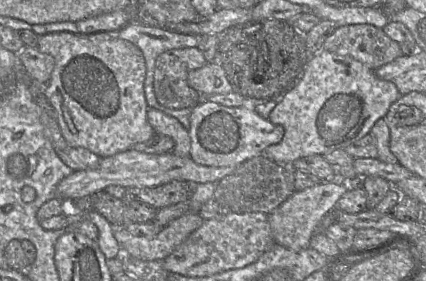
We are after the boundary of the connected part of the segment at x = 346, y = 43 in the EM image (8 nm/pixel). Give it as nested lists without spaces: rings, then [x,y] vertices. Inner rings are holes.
[[[371,24],[338,27],[325,40],[323,49],[340,56],[350,56],[372,70],[403,56],[400,44]]]

